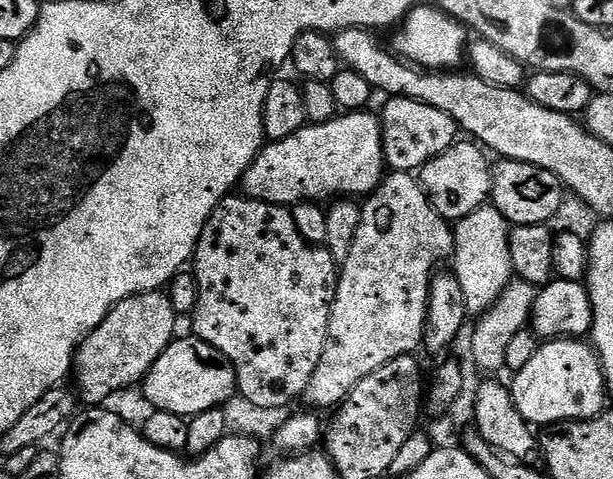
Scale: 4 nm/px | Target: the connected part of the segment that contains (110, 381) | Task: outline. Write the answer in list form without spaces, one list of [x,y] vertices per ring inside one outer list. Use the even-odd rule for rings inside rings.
[[[163,291],[142,292],[140,295],[134,295],[120,302],[92,330],[82,339],[78,346],[78,351],[74,353],[74,362],[72,365],[72,380],[78,383],[76,387],[77,395],[81,403],[86,406],[102,406],[107,403],[109,396],[114,396],[117,392],[122,392],[125,388],[130,388],[134,383],[141,383],[150,368],[155,364],[156,358],[167,348],[174,339],[178,317],[175,310],[172,309],[171,300],[167,293]]]

